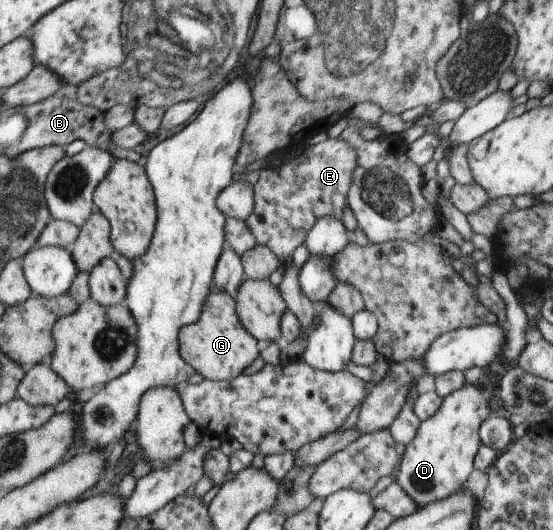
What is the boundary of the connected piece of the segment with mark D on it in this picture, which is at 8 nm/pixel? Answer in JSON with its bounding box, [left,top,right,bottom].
[396,383,489,508]

